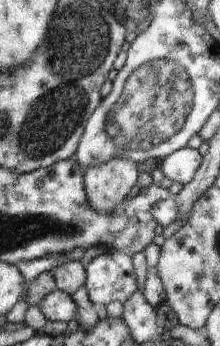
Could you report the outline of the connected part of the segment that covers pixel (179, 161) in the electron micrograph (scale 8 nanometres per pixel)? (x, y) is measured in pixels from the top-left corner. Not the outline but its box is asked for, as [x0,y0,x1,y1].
[160,146,202,185]

